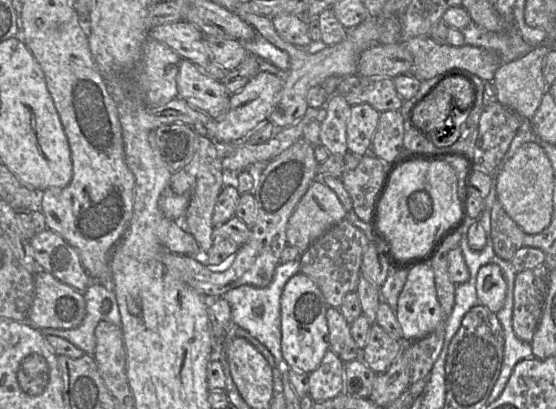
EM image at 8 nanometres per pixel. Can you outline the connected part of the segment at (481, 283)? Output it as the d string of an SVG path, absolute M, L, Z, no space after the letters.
M496 264L482 266L476 277L476 292L480 305L497 313L506 297L506 282L502 270Z

